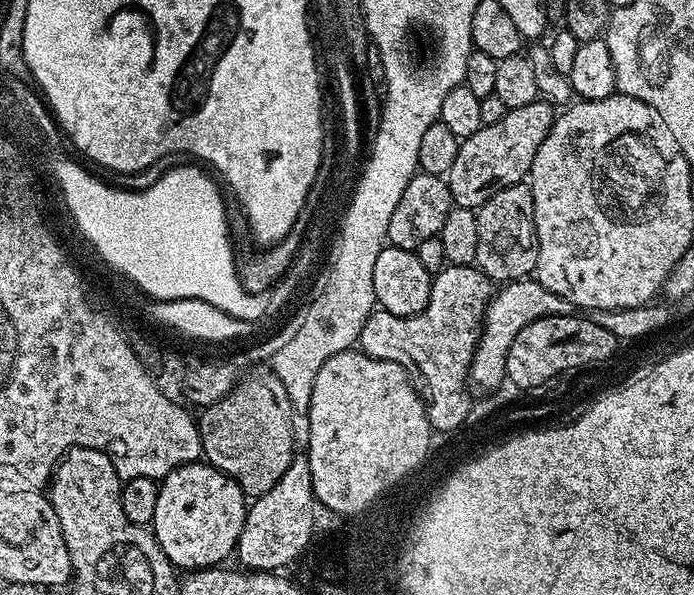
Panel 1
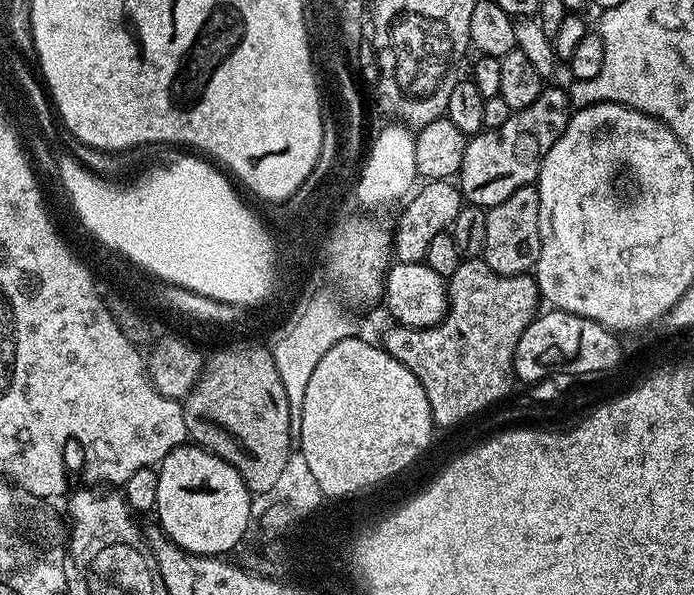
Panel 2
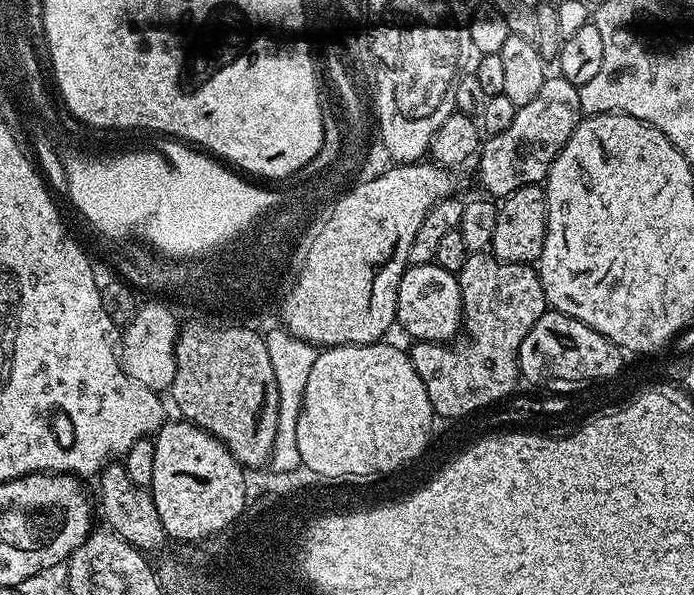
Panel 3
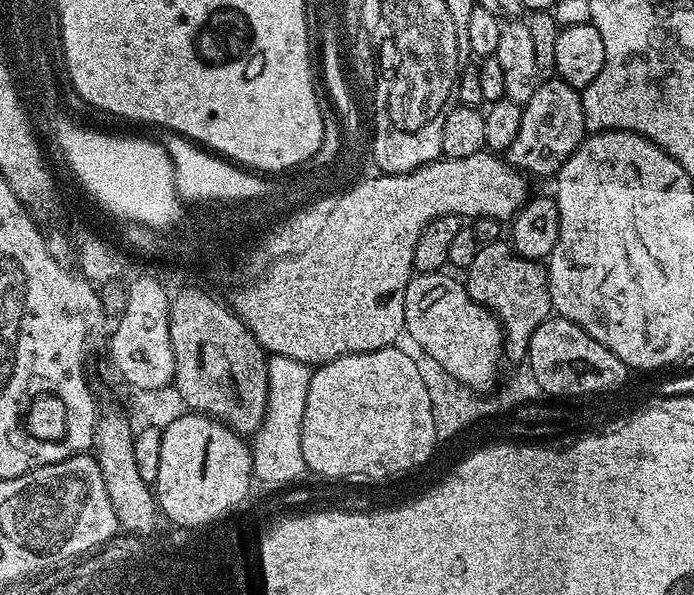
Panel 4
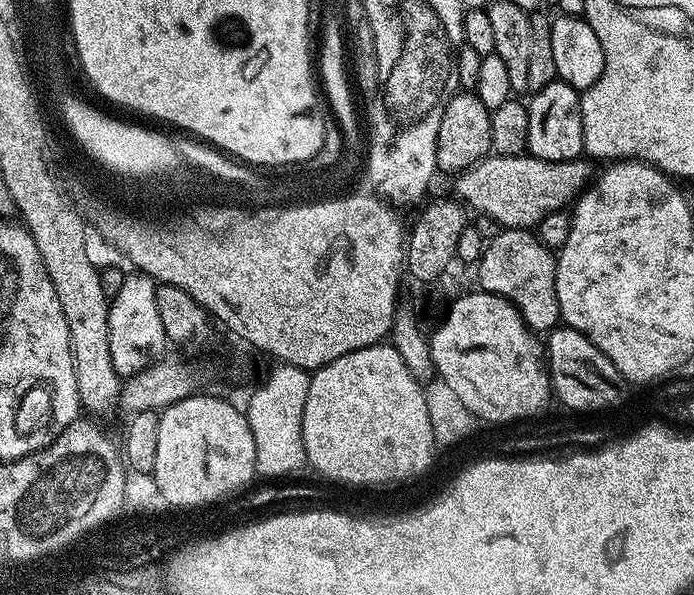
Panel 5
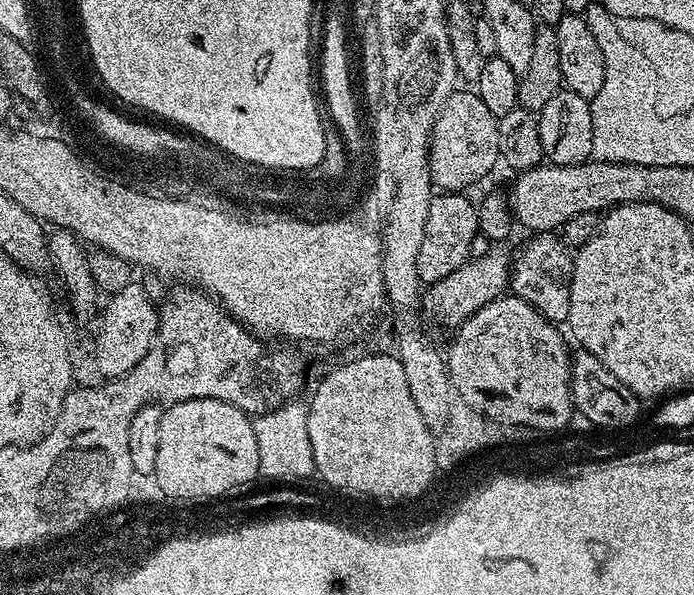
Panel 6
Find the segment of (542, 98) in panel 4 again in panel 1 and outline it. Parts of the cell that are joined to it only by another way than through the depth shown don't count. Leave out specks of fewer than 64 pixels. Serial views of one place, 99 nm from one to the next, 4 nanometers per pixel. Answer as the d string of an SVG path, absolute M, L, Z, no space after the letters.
M537 98L530 102L530 106L510 108L505 116L498 118L498 122L485 124L470 134L470 138L461 140L458 158L454 158L454 166L450 166L446 177L453 205L480 209L500 190L523 181L531 173L538 146L542 146L542 142L546 142L546 134L550 134L553 119L553 105Z

